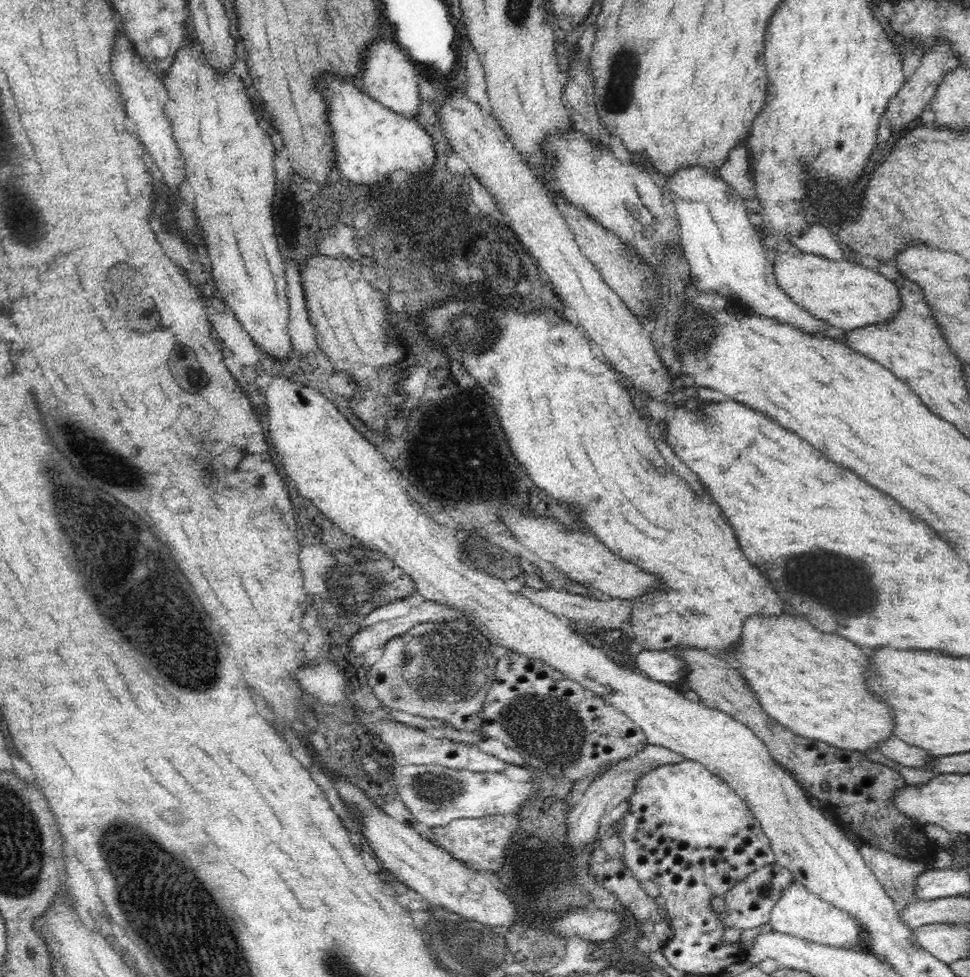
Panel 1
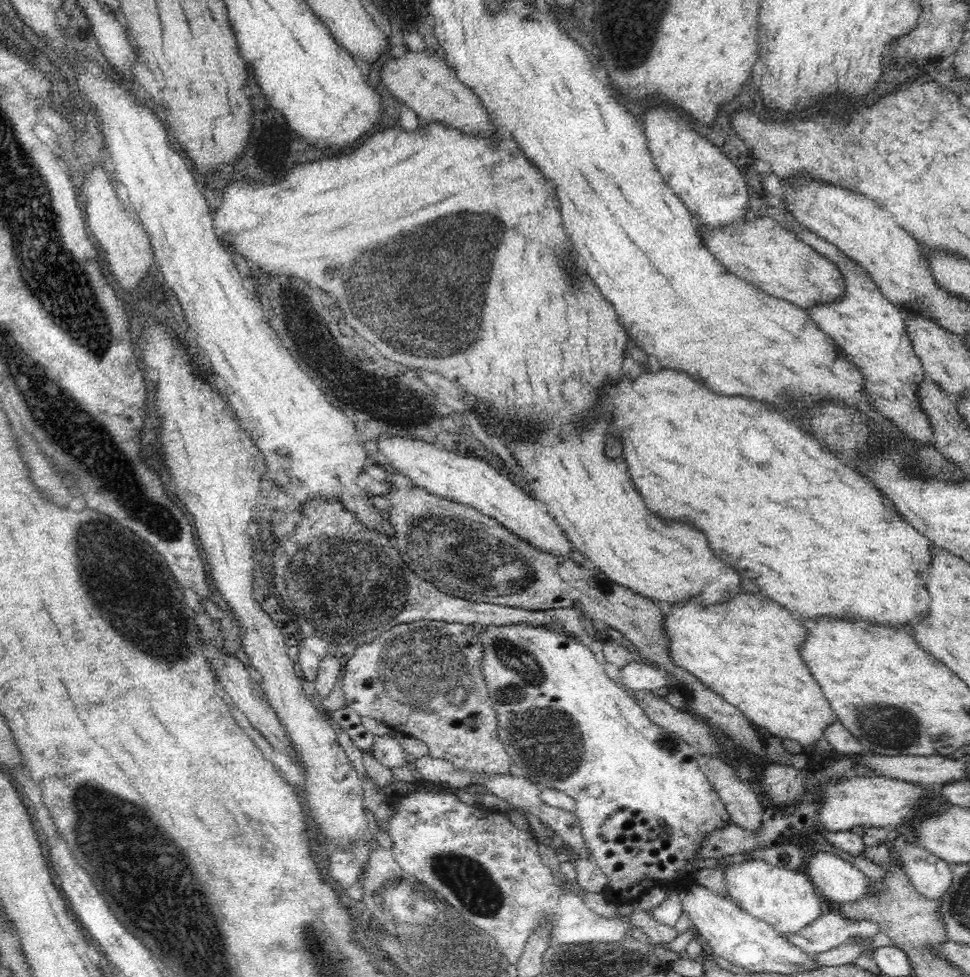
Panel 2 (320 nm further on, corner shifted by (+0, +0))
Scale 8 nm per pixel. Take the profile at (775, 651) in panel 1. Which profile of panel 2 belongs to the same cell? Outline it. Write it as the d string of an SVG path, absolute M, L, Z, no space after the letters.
M740 594L740 596L734 596L726 602L720 602L704 606L702 600L699 598L690 598L686 602L678 602L673 605L664 607L663 610L663 627L668 639L668 652L669 657L673 660L673 663L684 670L687 670L691 675L694 675L706 688L713 690L716 694L719 694L728 704L735 706L742 714L749 718L757 727L766 728L772 736L778 739L790 739L801 744L804 750L816 747L816 742L824 737L824 731L828 724L836 722L836 714L830 710L830 704L828 700L824 698L820 686L812 680L810 676L810 670L806 670L807 666L802 657L800 656L800 647L804 638L806 638L806 628L802 626L800 620L796 620L796 616L791 611L782 608L780 604L776 604L774 600L770 598L764 598L764 596L758 596L758 594Z

